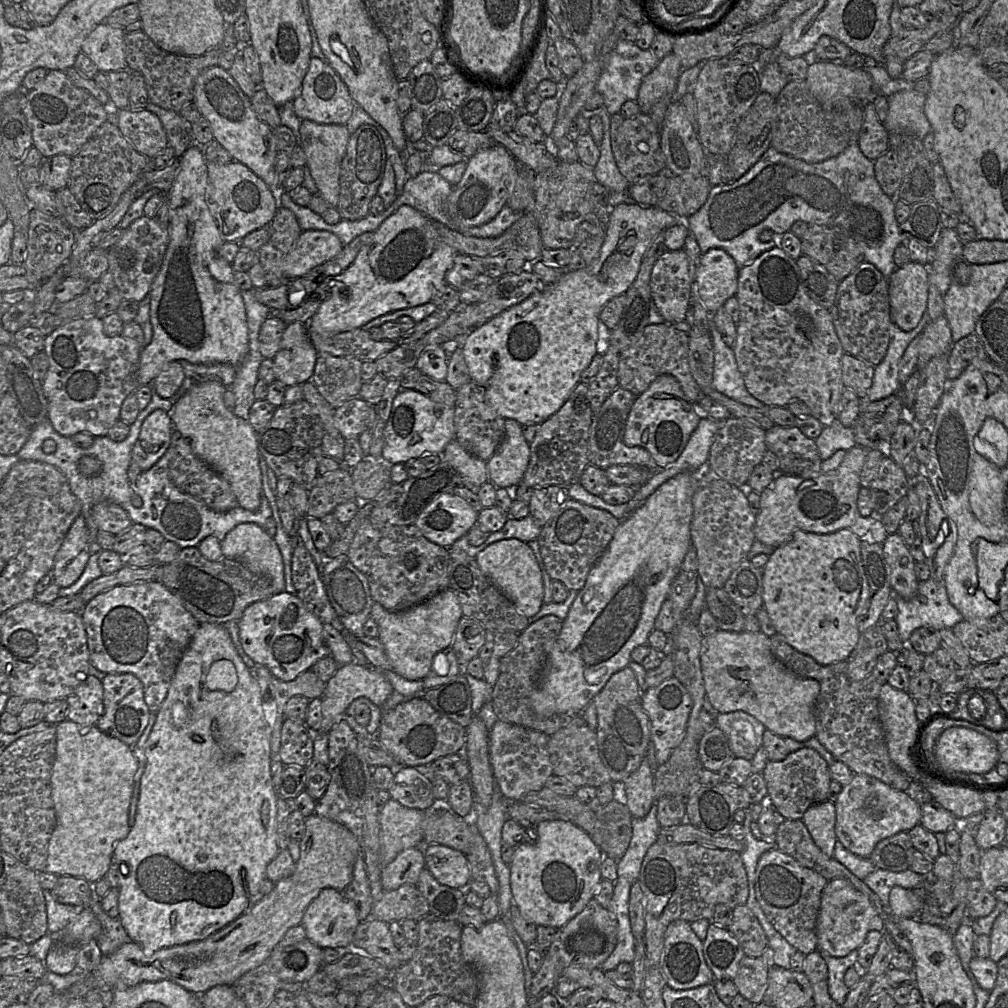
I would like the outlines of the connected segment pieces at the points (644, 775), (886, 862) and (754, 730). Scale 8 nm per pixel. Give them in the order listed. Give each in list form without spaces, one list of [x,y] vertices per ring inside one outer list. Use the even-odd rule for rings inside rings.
[[[645,758],[639,768],[627,777],[623,783],[626,806],[634,818],[645,817],[654,804],[653,773]]]
[[[902,831],[879,841],[870,859],[877,868],[902,872],[910,869],[914,850],[908,832]]]
[[[743,711],[719,713],[715,717],[716,727],[725,735],[729,748],[736,758],[751,761],[763,745],[764,725]]]

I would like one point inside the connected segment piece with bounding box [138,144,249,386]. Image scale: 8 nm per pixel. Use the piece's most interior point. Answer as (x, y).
(197, 312)

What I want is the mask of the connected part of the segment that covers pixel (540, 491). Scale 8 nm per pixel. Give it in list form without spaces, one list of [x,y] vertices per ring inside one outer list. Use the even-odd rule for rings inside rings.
[[[559,486],[534,488],[529,502],[529,515],[536,520],[539,526],[545,526],[560,506],[569,498],[566,492],[567,489]]]

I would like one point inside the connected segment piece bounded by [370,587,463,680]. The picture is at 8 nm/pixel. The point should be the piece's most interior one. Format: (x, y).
(411, 638)

